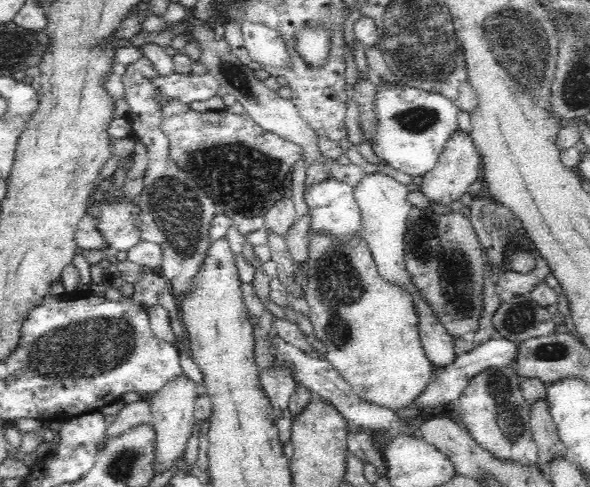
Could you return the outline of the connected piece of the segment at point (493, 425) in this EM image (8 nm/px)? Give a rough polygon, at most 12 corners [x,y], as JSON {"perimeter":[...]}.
{"perimeter":[[514,366],[468,378],[445,413],[501,459],[537,464]]}

